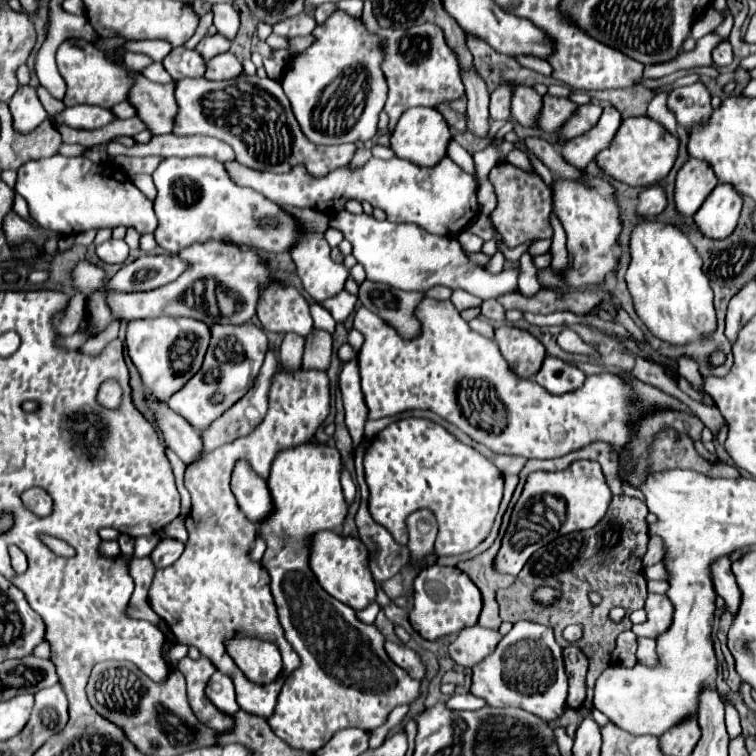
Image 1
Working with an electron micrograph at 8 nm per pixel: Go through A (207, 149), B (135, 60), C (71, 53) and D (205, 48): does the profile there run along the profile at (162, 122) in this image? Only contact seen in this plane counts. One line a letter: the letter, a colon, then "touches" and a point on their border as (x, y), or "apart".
A: touches (162, 134)
B: touches (134, 70)
C: touches (129, 85)
D: apart

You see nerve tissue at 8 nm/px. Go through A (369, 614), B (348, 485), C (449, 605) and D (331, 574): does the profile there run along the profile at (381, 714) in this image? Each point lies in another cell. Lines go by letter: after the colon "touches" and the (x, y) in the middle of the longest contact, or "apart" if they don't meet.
A: touches (361, 619)
B: touches (341, 487)
C: apart
D: touches (314, 574)

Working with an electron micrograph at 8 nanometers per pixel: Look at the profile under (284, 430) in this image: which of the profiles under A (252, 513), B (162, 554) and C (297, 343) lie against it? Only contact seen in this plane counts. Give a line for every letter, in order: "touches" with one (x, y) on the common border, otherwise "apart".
A: touches (234, 494)
B: touches (176, 560)
C: touches (289, 368)

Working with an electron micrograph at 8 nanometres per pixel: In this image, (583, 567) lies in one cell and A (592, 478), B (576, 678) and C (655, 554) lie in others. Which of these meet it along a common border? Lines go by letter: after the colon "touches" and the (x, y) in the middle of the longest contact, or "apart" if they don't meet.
A: touches (596, 524)
B: touches (587, 662)
C: touches (645, 551)

